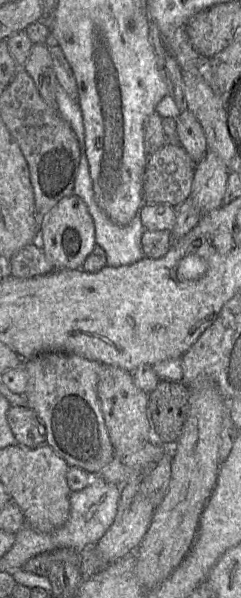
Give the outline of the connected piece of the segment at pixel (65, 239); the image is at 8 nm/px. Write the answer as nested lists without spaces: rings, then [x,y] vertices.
[[[73,194],[61,199],[47,214],[39,231],[38,243],[55,269],[81,268],[84,260],[96,245],[94,222],[85,202]]]

